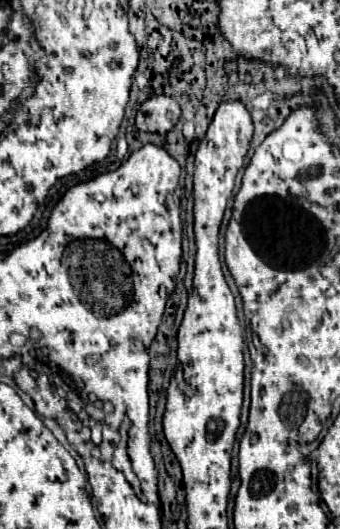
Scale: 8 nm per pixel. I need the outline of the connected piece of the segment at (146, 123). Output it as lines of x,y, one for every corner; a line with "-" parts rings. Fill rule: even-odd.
155,95
141,105
135,125
141,131
165,135
173,129
173,125
179,121
179,117
181,117
181,109
175,99
171,99
167,95

